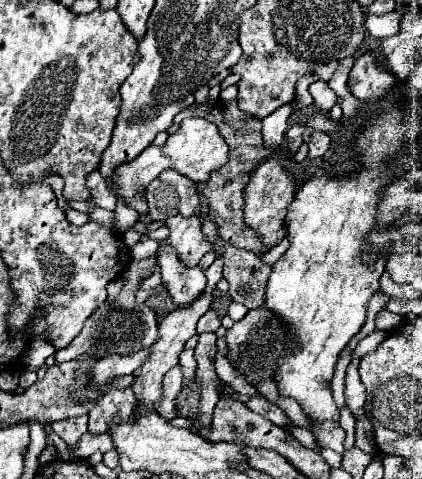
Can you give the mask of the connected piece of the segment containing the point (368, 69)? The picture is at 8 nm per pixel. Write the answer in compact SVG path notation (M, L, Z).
M366 51L362 57L356 59L350 71L348 87L356 99L376 101L394 85L394 81L396 77L388 71L382 71L382 67L378 65L374 51Z

